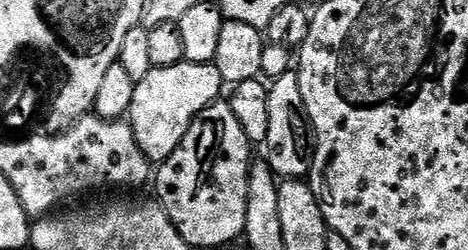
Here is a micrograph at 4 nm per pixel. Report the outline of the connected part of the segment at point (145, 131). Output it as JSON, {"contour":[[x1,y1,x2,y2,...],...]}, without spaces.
{"contour":[[185,61,169,67,153,67,146,77,142,77,134,89,134,101,127,118,138,145,153,164,159,165,170,158,174,149,178,149,182,137,186,137,196,116,221,98,220,87,224,86,224,78,218,73,215,62]]}

